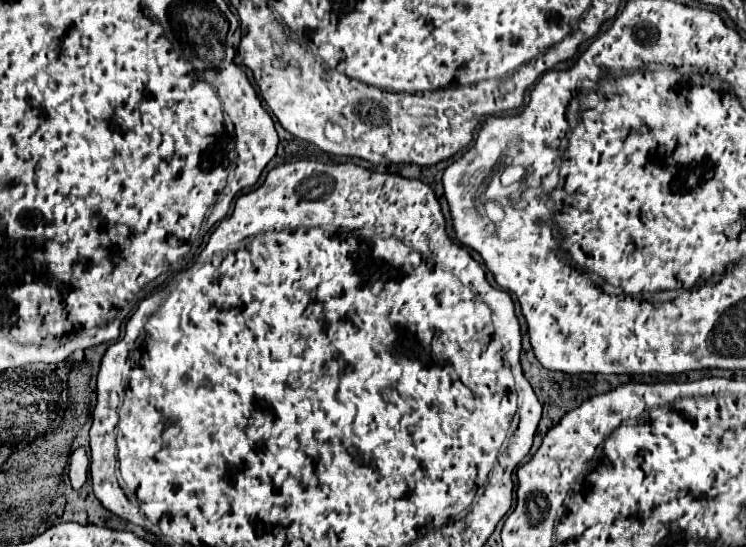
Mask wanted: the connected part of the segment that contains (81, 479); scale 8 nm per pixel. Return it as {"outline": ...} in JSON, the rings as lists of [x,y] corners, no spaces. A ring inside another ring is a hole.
{"outline":[[[77,448],[69,460],[69,482],[75,490],[85,484],[87,472],[89,472],[89,458],[83,448]]]}

